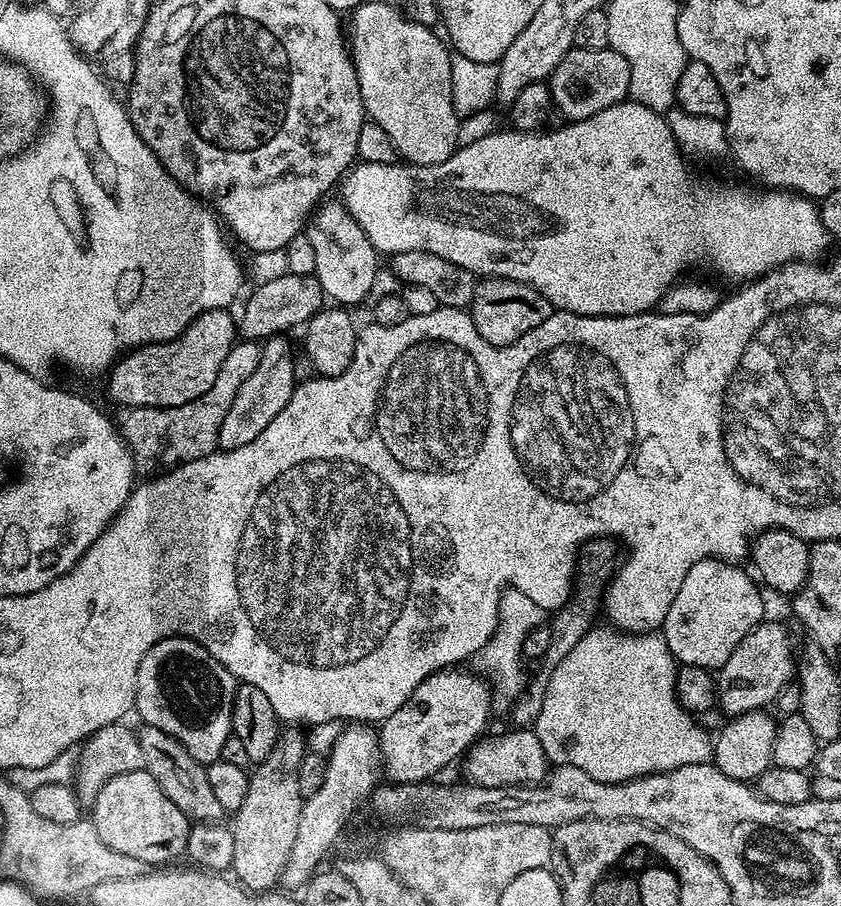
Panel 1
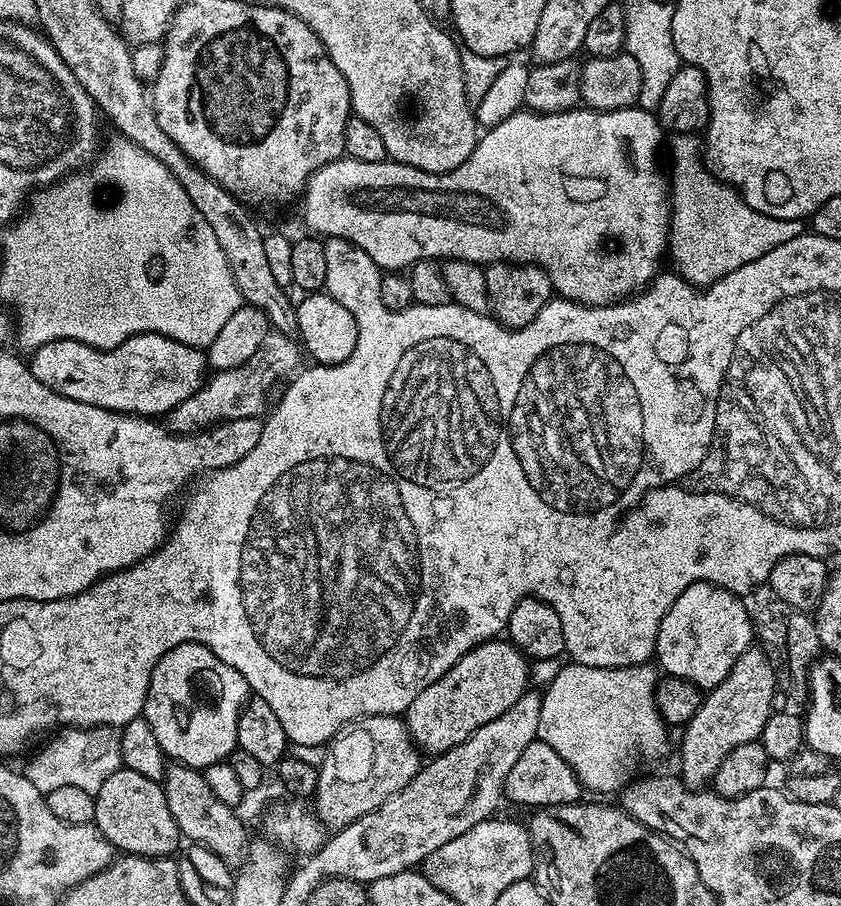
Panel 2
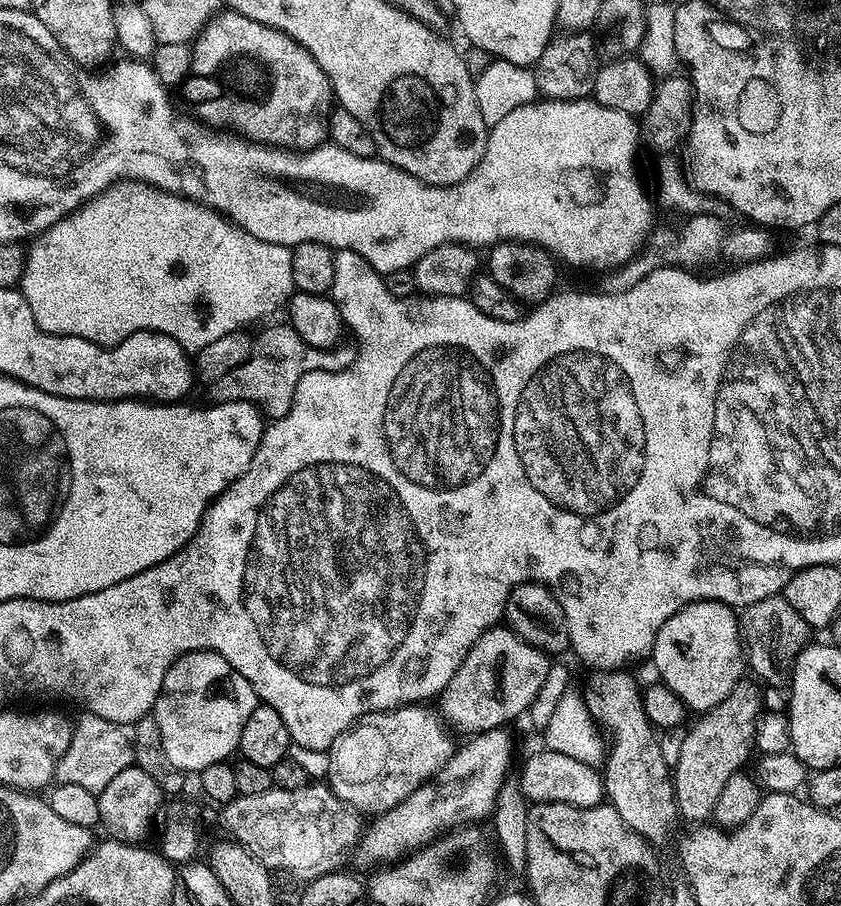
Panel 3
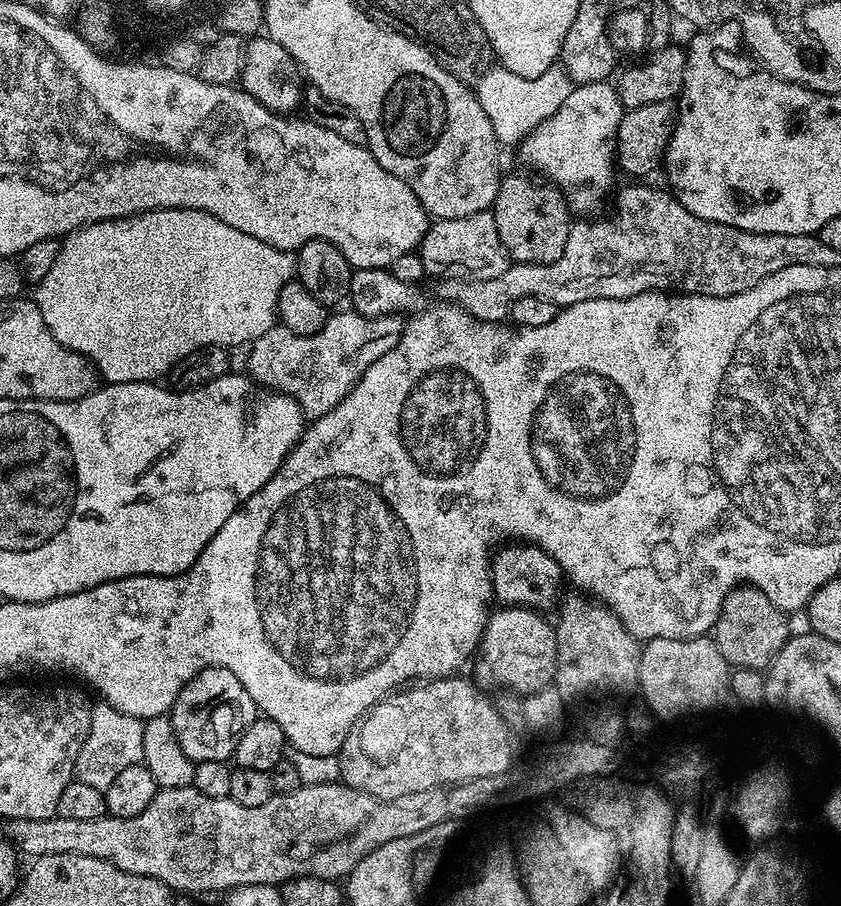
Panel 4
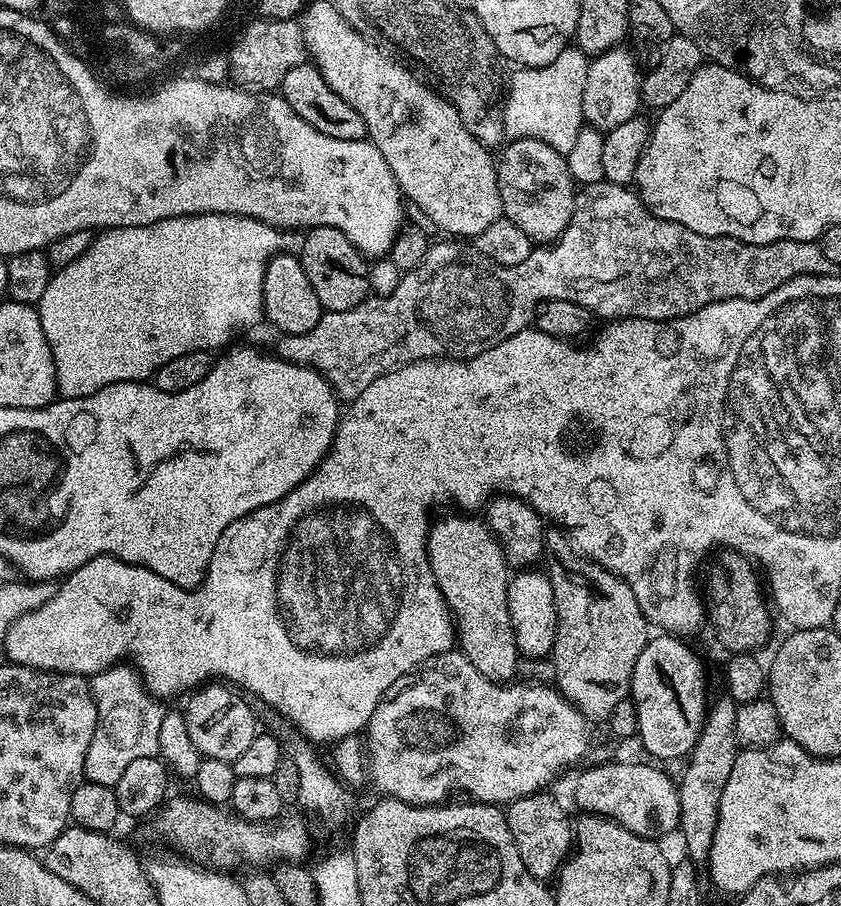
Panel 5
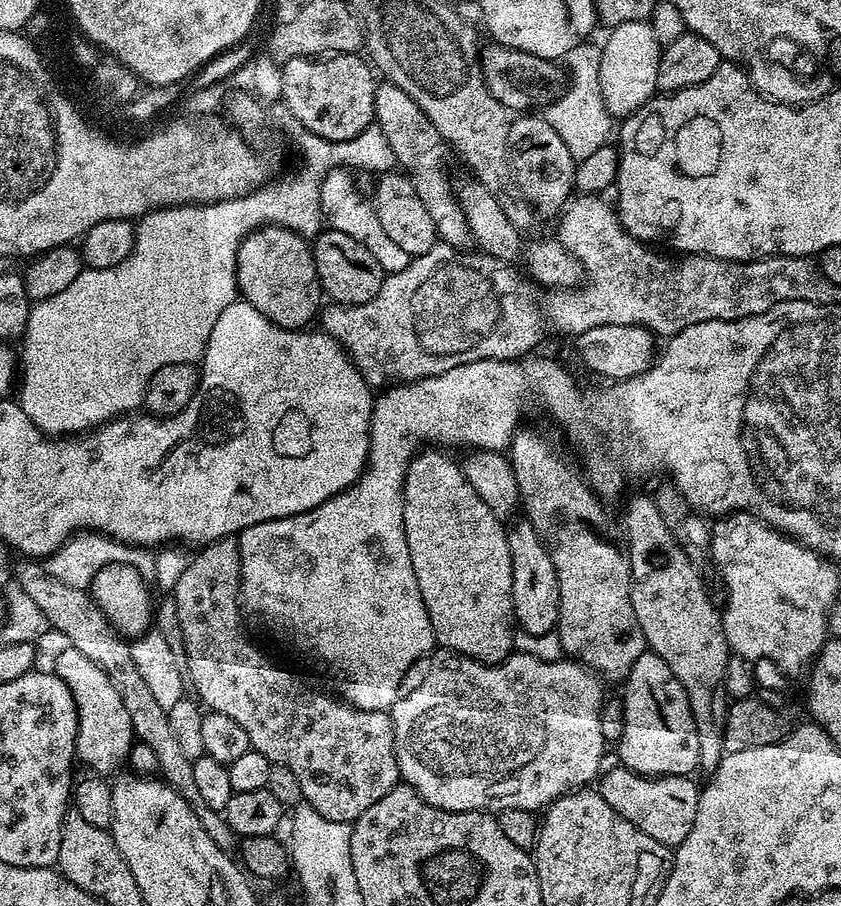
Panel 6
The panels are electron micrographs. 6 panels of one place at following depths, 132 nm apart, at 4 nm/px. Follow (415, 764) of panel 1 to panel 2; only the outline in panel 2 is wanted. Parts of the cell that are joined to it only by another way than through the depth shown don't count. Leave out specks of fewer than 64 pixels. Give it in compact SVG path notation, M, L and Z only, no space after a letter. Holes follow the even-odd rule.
M507 639L488 640L485 644L471 648L449 672L442 674L442 678L426 686L426 690L422 690L422 694L418 694L418 698L410 702L407 712L403 713L402 719L408 725L413 744L421 753L439 754L466 742L466 738L470 738L474 730L486 726L486 722L494 722L498 714L506 714L506 710L510 710L510 706L514 706L514 702L518 702L518 698L529 691L528 667L529 661Z

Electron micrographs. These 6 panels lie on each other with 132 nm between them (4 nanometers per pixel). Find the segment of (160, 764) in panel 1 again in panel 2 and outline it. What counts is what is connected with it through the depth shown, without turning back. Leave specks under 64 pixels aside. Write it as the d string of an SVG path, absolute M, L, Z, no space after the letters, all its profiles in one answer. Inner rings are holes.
M169 763L164 769L162 787L166 794L166 806L170 806L170 814L180 827L181 837L193 844L206 846L206 850L210 850L229 866L239 865L243 861L250 840L248 832L244 829L243 822L236 817L234 809L211 793L201 769Z

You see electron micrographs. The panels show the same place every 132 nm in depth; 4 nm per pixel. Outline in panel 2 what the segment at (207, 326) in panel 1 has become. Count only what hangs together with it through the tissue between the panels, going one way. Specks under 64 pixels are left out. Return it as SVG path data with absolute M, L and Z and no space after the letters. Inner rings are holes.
M153 332L126 338L113 348L91 348L77 340L55 340L31 353L30 367L34 378L42 382L54 394L74 398L74 402L86 402L90 406L105 408L111 412L126 412L145 418L160 418L174 406L186 402L206 379L206 356L201 349L191 348L177 340L167 340Z

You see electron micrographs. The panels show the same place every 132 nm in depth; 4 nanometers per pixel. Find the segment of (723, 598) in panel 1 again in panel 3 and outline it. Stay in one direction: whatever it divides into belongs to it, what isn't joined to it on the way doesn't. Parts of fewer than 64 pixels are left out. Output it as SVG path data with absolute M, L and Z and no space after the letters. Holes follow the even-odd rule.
M701 600L687 605L678 614L671 616L658 630L656 641L652 644L650 660L656 663L660 671L659 679L682 698L689 709L696 714L705 714L720 703L734 690L746 672L746 656L742 651L740 621L737 613L729 605L717 600Z

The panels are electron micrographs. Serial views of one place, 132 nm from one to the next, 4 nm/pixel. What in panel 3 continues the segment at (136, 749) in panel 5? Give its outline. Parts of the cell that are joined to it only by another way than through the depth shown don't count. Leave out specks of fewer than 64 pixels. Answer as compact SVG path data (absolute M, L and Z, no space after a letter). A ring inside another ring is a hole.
M85 711L84 717L75 721L70 738L70 746L66 746L66 754L56 767L55 779L59 783L82 786L83 789L99 794L122 770L133 767L136 762L134 754L135 727L122 722L110 722L106 718L98 718L98 714Z

